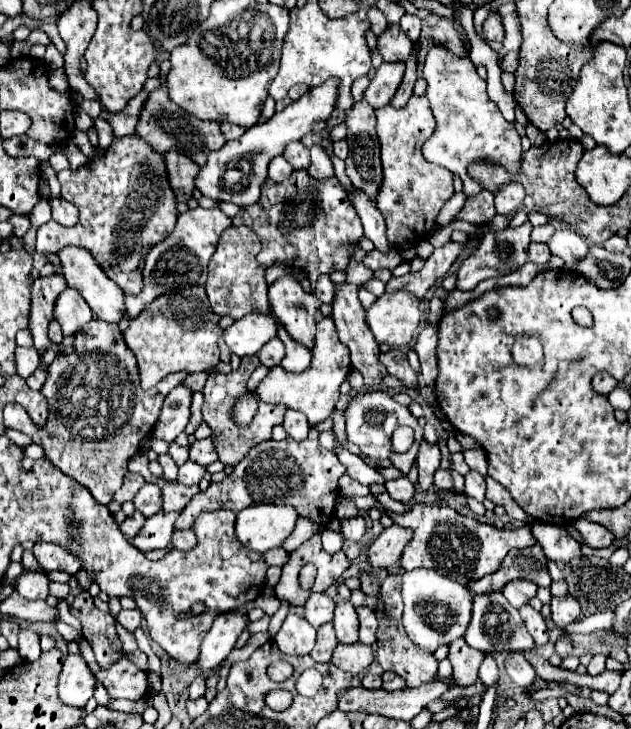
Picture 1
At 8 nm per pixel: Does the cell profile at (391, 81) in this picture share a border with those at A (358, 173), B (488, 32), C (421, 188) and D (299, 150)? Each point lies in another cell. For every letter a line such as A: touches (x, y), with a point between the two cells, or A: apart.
A: touches (368, 104)
B: apart
C: touches (382, 106)
D: apart

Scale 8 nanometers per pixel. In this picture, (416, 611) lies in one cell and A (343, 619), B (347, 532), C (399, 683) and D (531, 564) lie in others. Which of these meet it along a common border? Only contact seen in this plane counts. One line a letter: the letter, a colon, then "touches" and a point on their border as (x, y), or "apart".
A: apart
B: apart
C: apart
D: touches (468, 590)

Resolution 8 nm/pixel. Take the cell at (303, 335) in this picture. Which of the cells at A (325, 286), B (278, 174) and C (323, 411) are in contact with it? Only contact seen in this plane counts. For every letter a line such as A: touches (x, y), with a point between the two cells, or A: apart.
A: touches (317, 297)
B: apart
C: touches (315, 336)

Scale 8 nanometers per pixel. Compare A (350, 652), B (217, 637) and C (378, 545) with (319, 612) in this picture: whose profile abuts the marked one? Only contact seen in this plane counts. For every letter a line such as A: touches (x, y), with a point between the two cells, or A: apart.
A: apart
B: apart
C: apart

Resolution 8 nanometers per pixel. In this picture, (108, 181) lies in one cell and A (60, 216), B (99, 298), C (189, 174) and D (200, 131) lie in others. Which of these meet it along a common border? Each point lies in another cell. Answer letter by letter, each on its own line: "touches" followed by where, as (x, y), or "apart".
A: touches (75, 207)
B: touches (97, 263)
C: touches (169, 179)
D: touches (148, 142)

